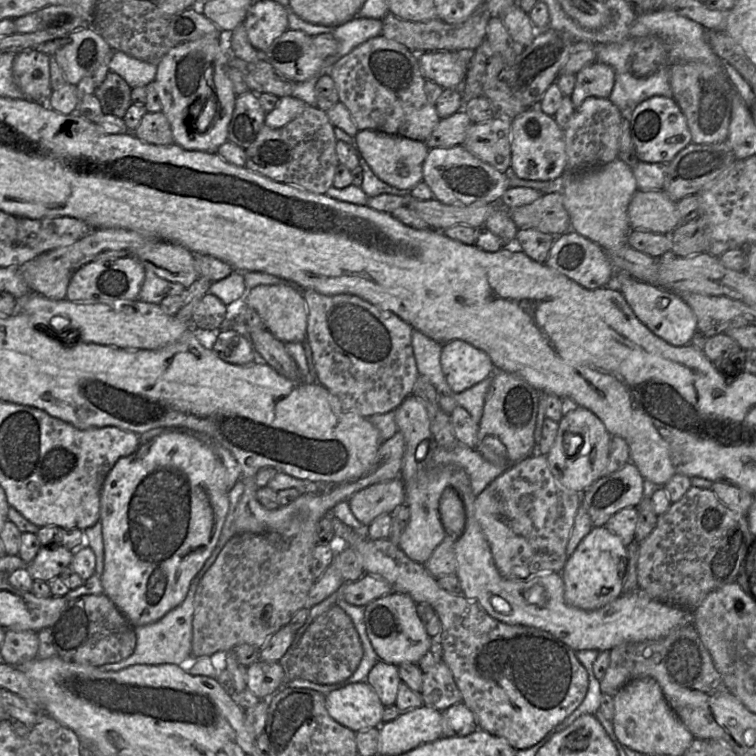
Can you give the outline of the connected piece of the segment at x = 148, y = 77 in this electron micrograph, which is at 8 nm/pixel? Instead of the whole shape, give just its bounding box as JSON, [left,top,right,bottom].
[108,51,157,88]

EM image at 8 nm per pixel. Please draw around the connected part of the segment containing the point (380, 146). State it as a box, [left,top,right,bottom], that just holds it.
[354,129,429,193]

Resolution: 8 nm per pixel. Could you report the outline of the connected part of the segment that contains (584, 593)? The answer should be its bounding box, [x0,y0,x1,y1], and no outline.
[560,526,627,611]

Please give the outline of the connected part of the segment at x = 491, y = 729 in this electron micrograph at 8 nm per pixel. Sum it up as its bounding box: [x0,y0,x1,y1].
[351,538,589,750]

